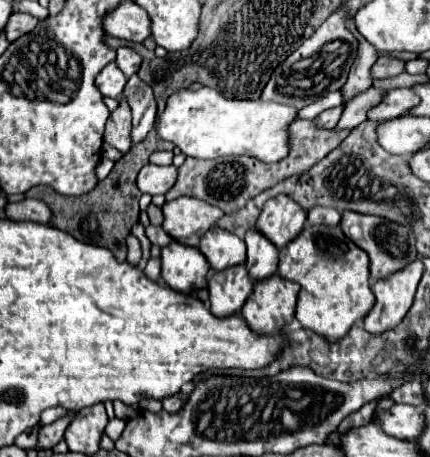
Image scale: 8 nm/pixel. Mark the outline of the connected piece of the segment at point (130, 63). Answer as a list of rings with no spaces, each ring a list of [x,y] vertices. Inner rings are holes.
[[[121,46],[121,48],[117,50],[115,64],[119,66],[119,70],[121,70],[125,76],[133,76],[133,74],[139,70],[139,66],[141,66],[141,56],[139,56],[133,48]]]

